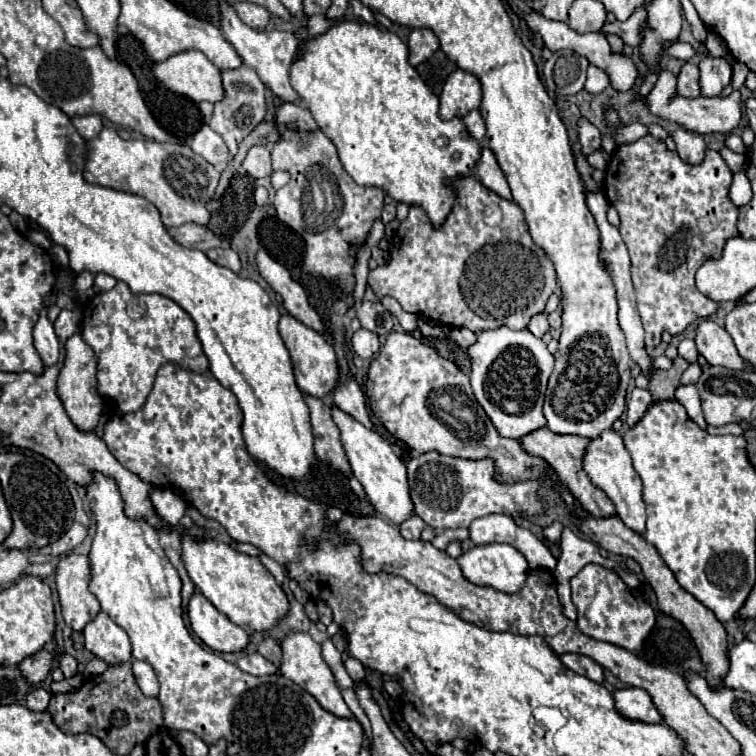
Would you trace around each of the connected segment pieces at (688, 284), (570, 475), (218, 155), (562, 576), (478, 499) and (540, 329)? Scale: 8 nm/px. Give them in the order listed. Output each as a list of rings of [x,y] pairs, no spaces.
[[[651,134],[643,136],[641,140],[629,144],[629,146],[619,146],[615,150],[615,154],[611,156],[609,160],[609,166],[605,170],[605,180],[603,180],[603,190],[607,194],[607,200],[611,202],[611,206],[619,212],[619,218],[621,218],[621,224],[619,224],[619,232],[623,236],[623,242],[627,244],[627,250],[629,250],[629,256],[631,256],[631,276],[633,276],[633,286],[635,286],[635,298],[637,298],[637,308],[639,308],[639,314],[641,314],[641,322],[643,322],[643,328],[645,328],[645,348],[651,350],[651,348],[657,348],[661,344],[661,334],[663,332],[669,332],[671,336],[677,336],[677,334],[683,334],[687,326],[695,324],[697,320],[703,320],[703,318],[711,318],[717,310],[719,310],[719,304],[707,296],[703,296],[699,292],[699,288],[695,286],[695,272],[705,264],[705,260],[709,260],[711,256],[721,256],[723,254],[723,244],[731,238],[731,236],[737,236],[737,208],[735,204],[729,200],[729,186],[731,186],[731,170],[727,166],[727,162],[721,158],[721,154],[717,150],[707,150],[705,158],[701,164],[689,164],[685,160],[679,158],[679,154],[675,150],[667,150],[665,142],[659,140],[659,138],[653,138]]]
[[[547,428],[535,430],[535,432],[531,432],[531,434],[527,434],[527,436],[521,438],[521,446],[523,446],[529,454],[533,454],[533,456],[541,456],[541,458],[557,472],[557,476],[567,484],[567,488],[571,490],[571,494],[583,504],[585,510],[589,510],[595,518],[613,516],[613,514],[615,514],[613,502],[609,500],[609,496],[607,496],[601,488],[597,488],[595,484],[591,484],[587,472],[583,470],[583,456],[585,456],[585,452],[587,452],[587,444],[589,444],[589,442],[591,442],[589,438],[571,436],[571,434],[561,436],[561,434],[553,434],[553,432],[547,430]]]
[[[203,126],[201,130],[195,132],[193,140],[191,140],[191,150],[199,156],[203,156],[207,162],[211,164],[221,164],[229,158],[227,146],[223,144],[223,138],[211,128],[211,126]]]
[[[565,528],[563,536],[561,536],[561,558],[559,558],[557,568],[555,568],[555,578],[557,578],[557,594],[559,594],[559,600],[563,604],[563,614],[569,620],[577,620],[575,604],[571,602],[569,580],[583,566],[587,566],[591,562],[603,564],[605,568],[613,568],[630,588],[639,588],[642,584],[635,574],[622,569],[617,562],[603,558],[601,552],[599,552],[599,546],[595,546],[591,540],[579,538],[571,528]]]
[[[425,452],[413,456],[407,462],[407,476],[411,488],[411,500],[415,514],[425,520],[435,530],[443,528],[467,528],[473,520],[499,512],[499,514],[537,514],[541,502],[537,500],[537,490],[543,482],[529,480],[517,484],[501,484],[493,480],[493,462],[491,460],[463,460],[441,456],[437,452]]]
[[[539,314],[539,316],[533,316],[533,318],[531,318],[531,322],[529,322],[529,330],[531,330],[535,336],[543,338],[543,334],[547,334],[547,332],[549,332],[547,314]]]

